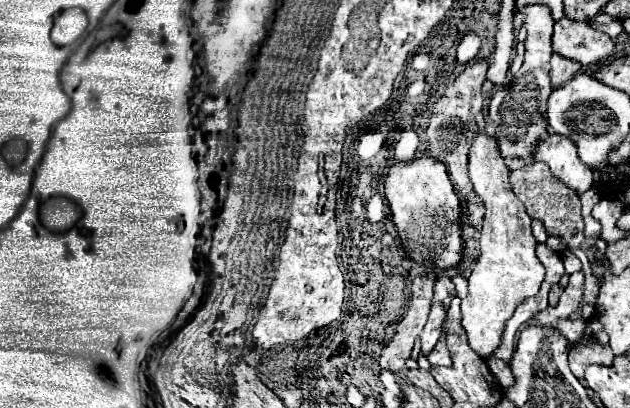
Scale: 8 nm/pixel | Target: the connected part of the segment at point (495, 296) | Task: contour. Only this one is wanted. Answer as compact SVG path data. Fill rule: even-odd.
M485 133L477 135L469 151L469 179L487 211L479 239L481 253L469 275L469 295L461 301L461 315L469 345L483 359L487 359L497 349L503 325L513 315L517 305L539 293L545 267L535 255L537 239L531 233L531 217L511 191L509 169L497 149L495 139Z

